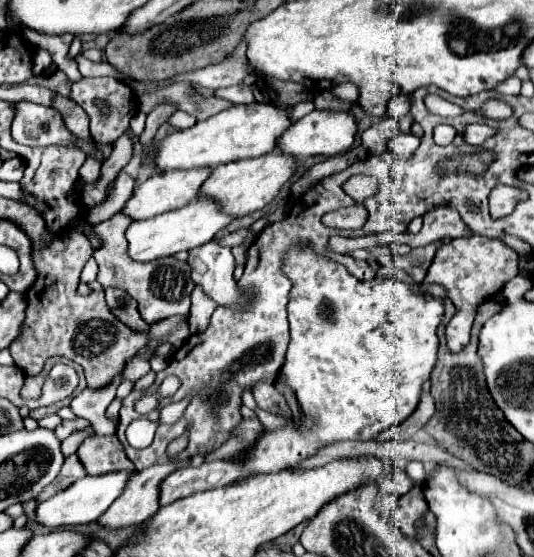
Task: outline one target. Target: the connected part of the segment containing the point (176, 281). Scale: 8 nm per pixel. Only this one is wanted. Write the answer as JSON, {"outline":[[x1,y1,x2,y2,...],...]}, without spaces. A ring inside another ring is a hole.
{"outline":[[116,212,112,218,106,222,94,226,96,234,102,236,102,246,92,254,98,262,98,282,108,288,108,286,118,286,126,290,136,302,140,316,148,324,156,324,164,318,170,316,180,316,188,314,190,310,190,294,194,290,194,282,190,278,190,266,188,262,180,262,176,258,156,258,154,262,134,262,126,254,126,238,124,232,130,226,130,218,126,218,120,212]]}

